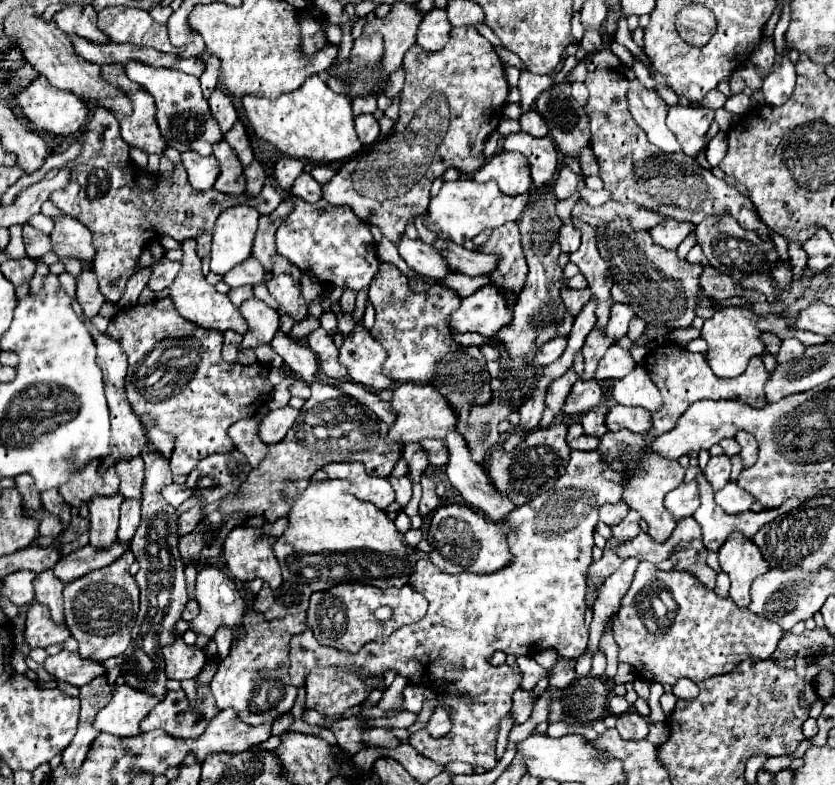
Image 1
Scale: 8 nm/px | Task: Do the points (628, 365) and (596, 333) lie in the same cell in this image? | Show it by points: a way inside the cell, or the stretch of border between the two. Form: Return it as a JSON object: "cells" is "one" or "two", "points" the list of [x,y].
{"cells":"two","points":[[593,380],[593,374],[596,372],[597,369],[597,362],[600,361],[601,356],[604,356],[606,354],[606,351],[612,345],[616,344]]}

